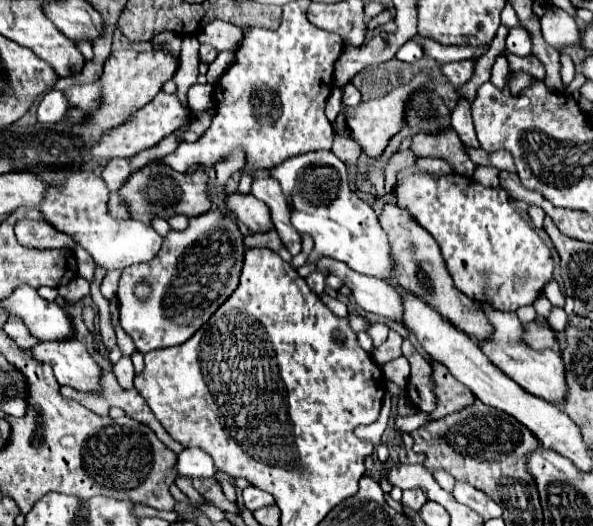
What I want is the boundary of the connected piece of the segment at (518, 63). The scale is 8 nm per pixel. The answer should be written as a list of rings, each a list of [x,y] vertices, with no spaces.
[[[508,52],[506,60],[508,60],[508,64],[510,64],[510,70],[524,70],[524,72],[532,74],[532,76],[538,78],[538,80],[542,80],[544,74],[546,74],[544,64],[542,64],[536,56],[532,56],[532,54],[530,54],[530,56],[516,56],[516,54],[510,54],[510,52]]]

